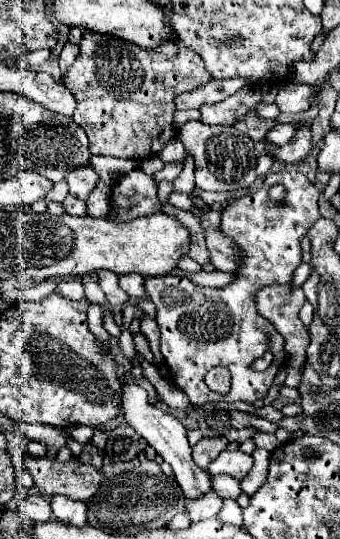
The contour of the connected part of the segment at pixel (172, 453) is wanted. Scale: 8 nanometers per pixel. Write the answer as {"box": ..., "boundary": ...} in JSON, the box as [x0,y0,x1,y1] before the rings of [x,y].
{"box":[120,382,212,498],"boundary":[[[122,382],[120,410],[124,414],[124,420],[164,458],[164,462],[168,462],[174,468],[176,482],[180,484],[180,488],[184,490],[184,494],[188,498],[200,498],[202,494],[212,490],[210,474],[204,472],[202,468],[196,468],[196,464],[192,460],[192,448],[188,446],[188,440],[186,440],[186,428],[170,412],[152,406],[148,402],[148,394],[144,388],[140,388],[138,384],[132,384],[132,382]]]}

